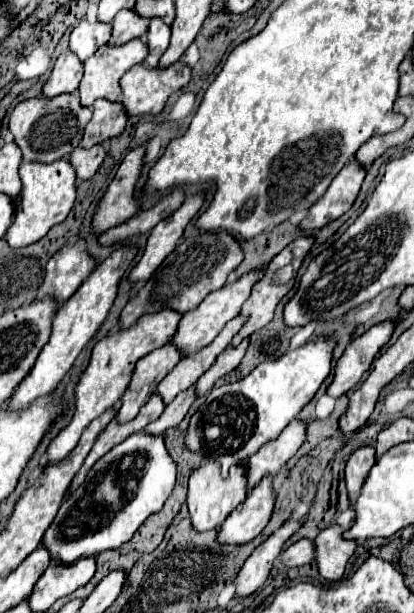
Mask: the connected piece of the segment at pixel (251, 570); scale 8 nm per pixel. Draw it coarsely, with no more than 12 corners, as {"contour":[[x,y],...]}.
{"contour":[[288,519],[244,563],[236,595],[254,593],[304,519]]}

